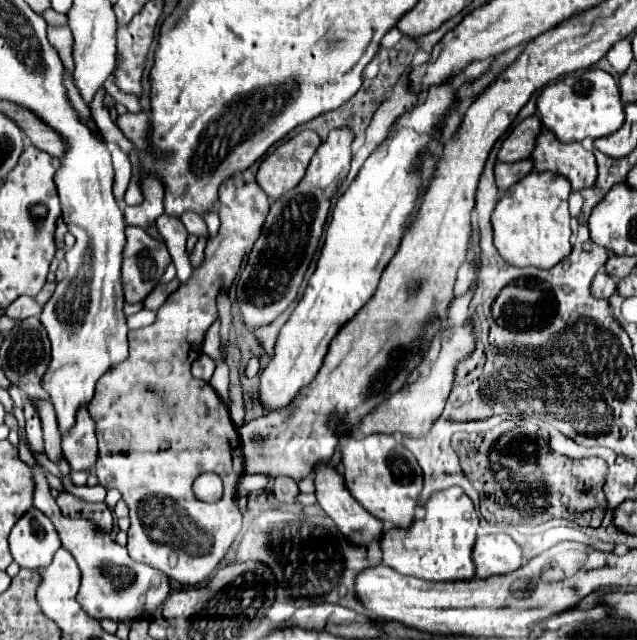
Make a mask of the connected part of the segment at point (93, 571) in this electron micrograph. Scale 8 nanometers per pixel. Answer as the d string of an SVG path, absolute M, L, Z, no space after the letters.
M43 467L33 469L33 477L35 477L35 485L37 485L33 505L35 505L35 509L45 513L53 521L63 547L75 557L75 561L81 569L79 603L83 605L83 609L91 617L111 617L111 619L125 621L125 623L129 623L129 619L133 619L141 611L153 613L169 593L167 575L159 573L157 569L153 569L145 563L133 561L127 555L127 551L121 549L121 545L117 545L109 533L101 533L93 521L63 517L53 495L49 493L49 485L47 485L47 479L43 477L41 469Z

